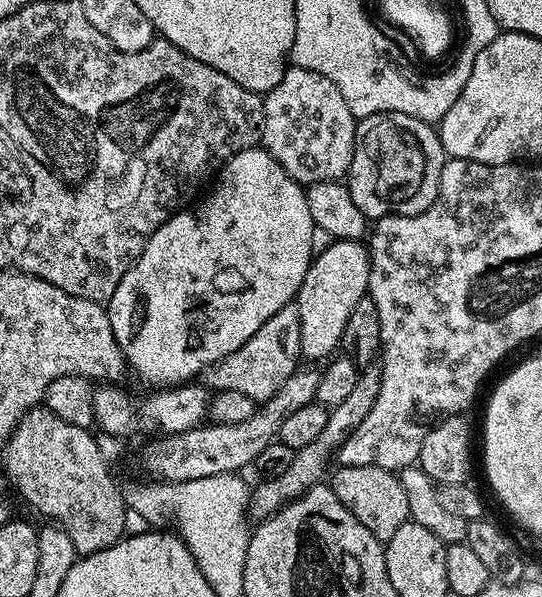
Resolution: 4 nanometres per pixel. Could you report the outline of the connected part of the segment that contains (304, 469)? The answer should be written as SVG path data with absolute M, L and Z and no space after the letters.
M375 365L364 366L357 377L357 386L347 395L346 401L341 401L341 405L330 408L331 416L329 421L325 421L325 429L321 432L321 437L317 437L313 445L305 445L305 449L297 451L293 457L293 465L289 465L285 473L277 473L259 481L263 483L254 484L249 508L250 518L255 521L269 518L283 504L301 498L310 487L320 482L328 474L327 462L332 462L336 449L349 437L349 433L353 433L353 429L357 429L357 425L361 425L361 421L365 421L369 409L373 409L373 401L377 401L377 393L381 393L380 368Z

